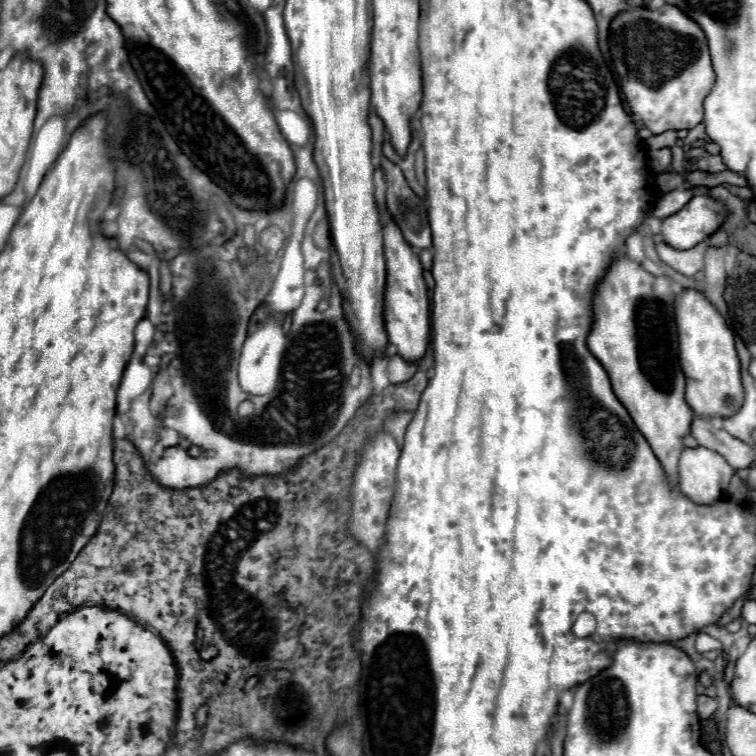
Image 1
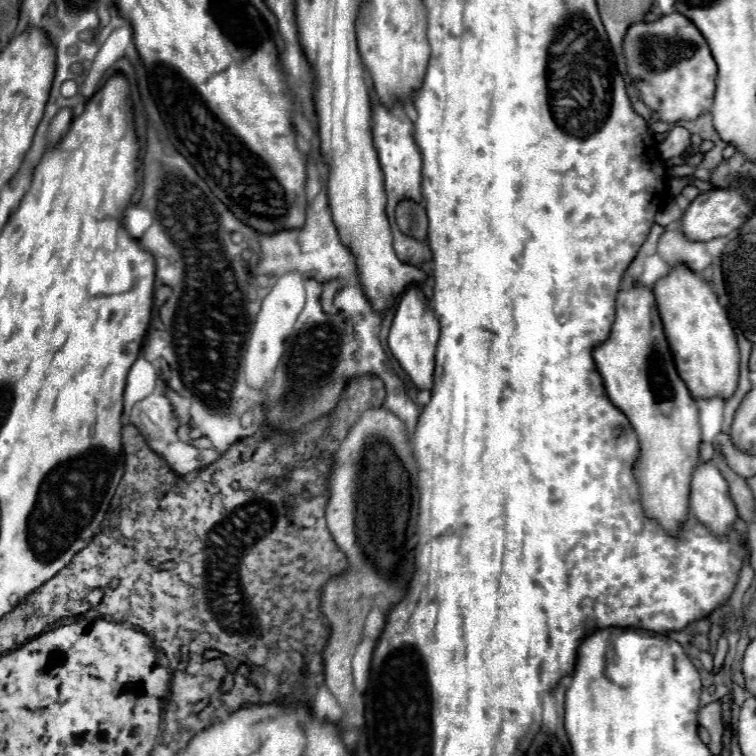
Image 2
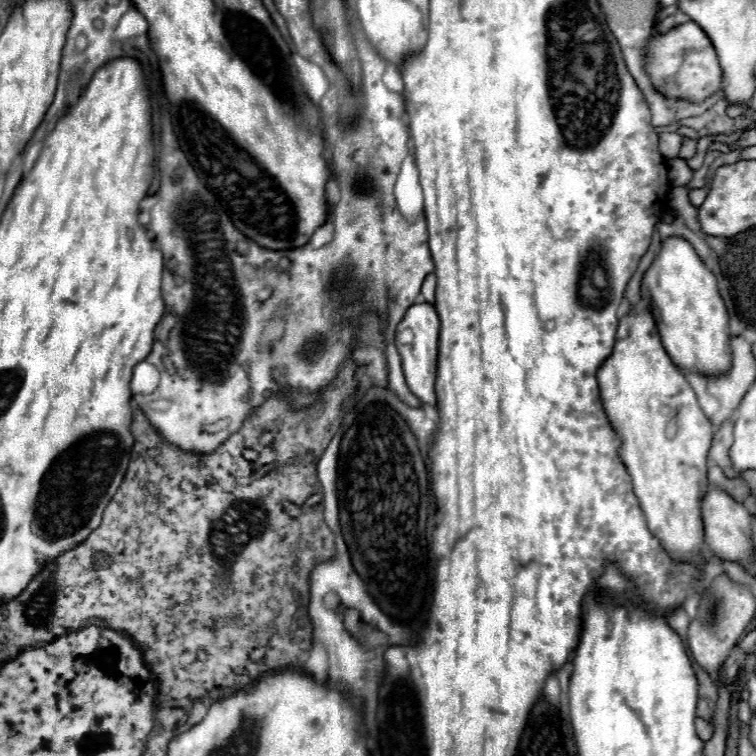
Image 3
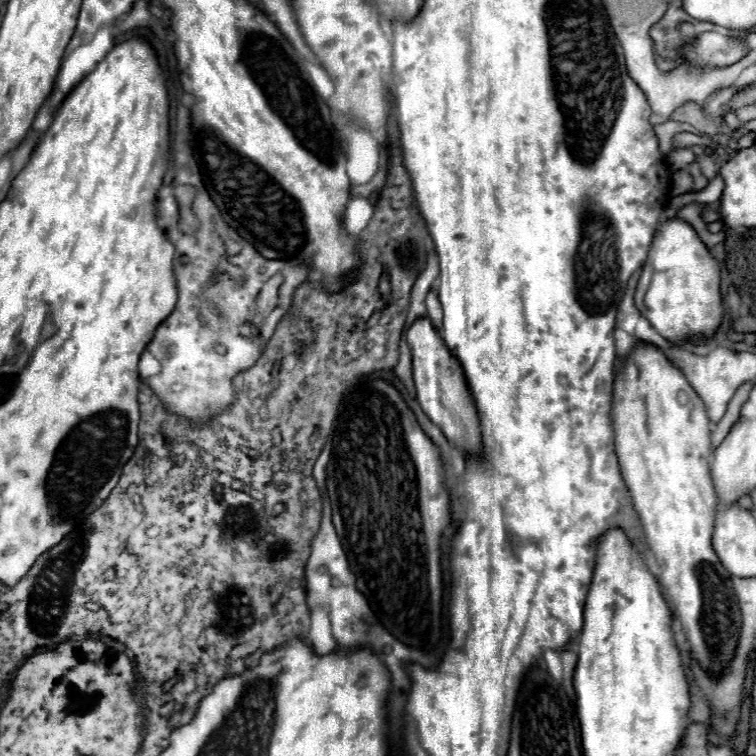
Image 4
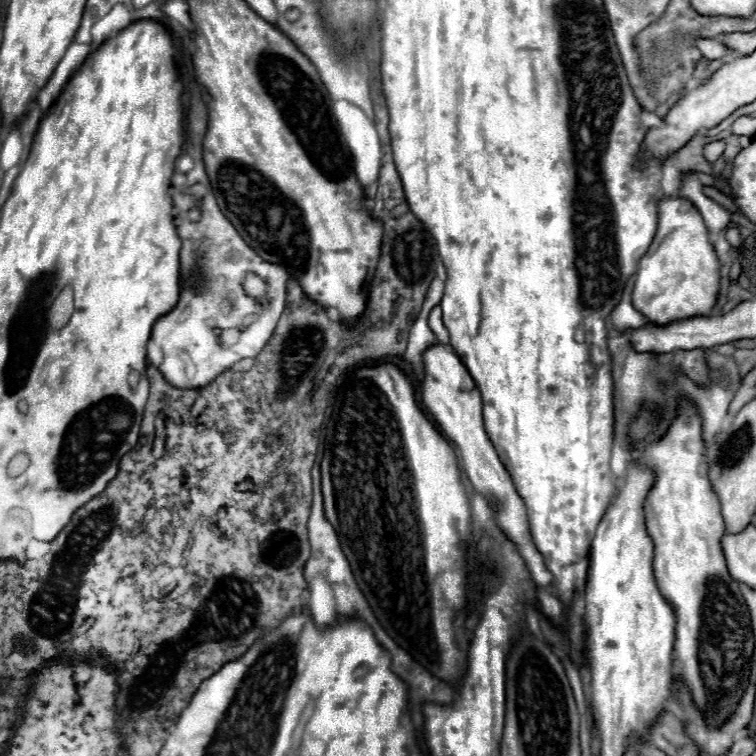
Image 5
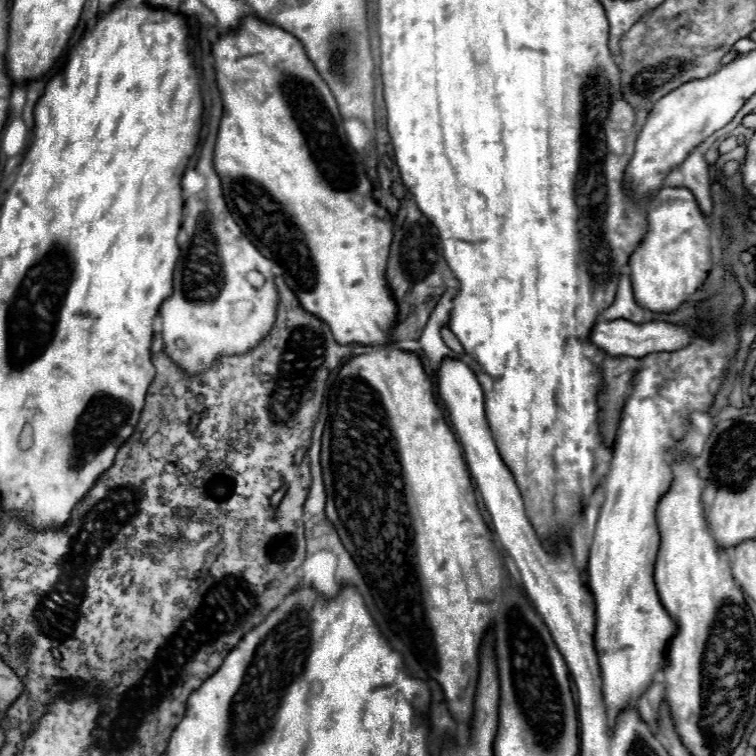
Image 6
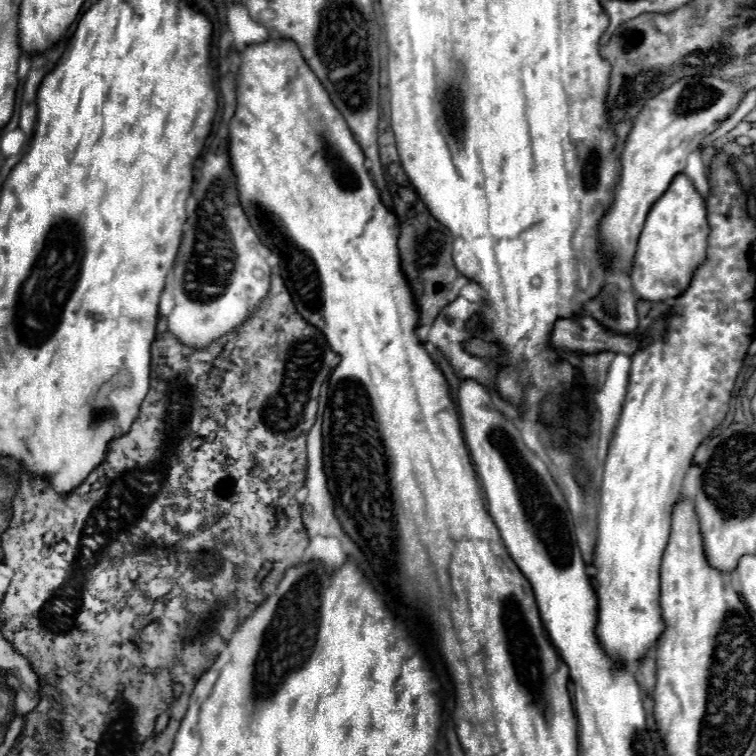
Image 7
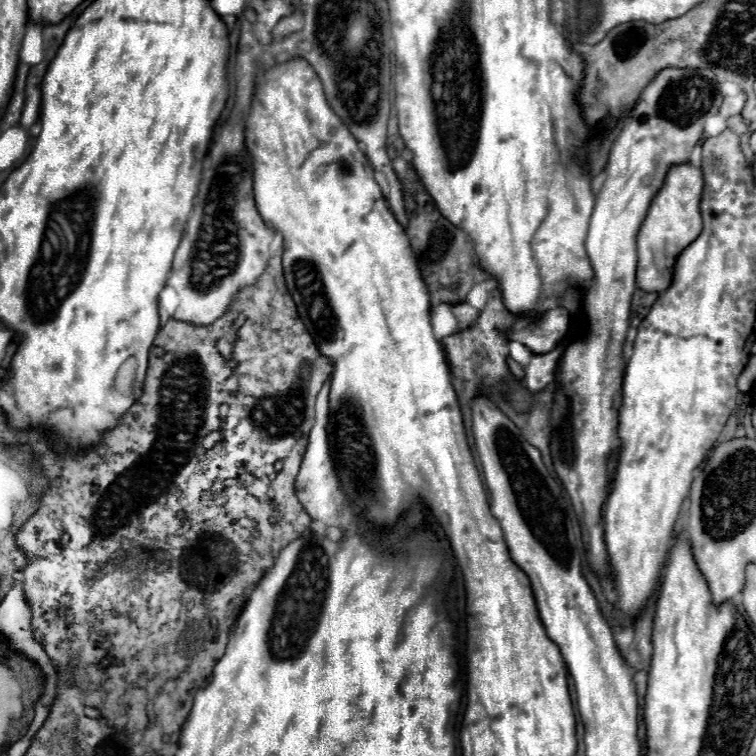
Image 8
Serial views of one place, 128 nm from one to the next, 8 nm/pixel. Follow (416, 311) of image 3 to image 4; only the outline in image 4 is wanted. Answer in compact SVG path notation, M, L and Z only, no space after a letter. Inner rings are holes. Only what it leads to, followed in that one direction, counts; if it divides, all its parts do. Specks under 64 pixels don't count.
M428 316L416 318L406 330L406 342L412 348L412 380L424 414L442 428L442 432L456 444L458 450L468 450L474 454L480 452L480 426L472 396L466 388L458 362L450 356L438 328L432 326Z

